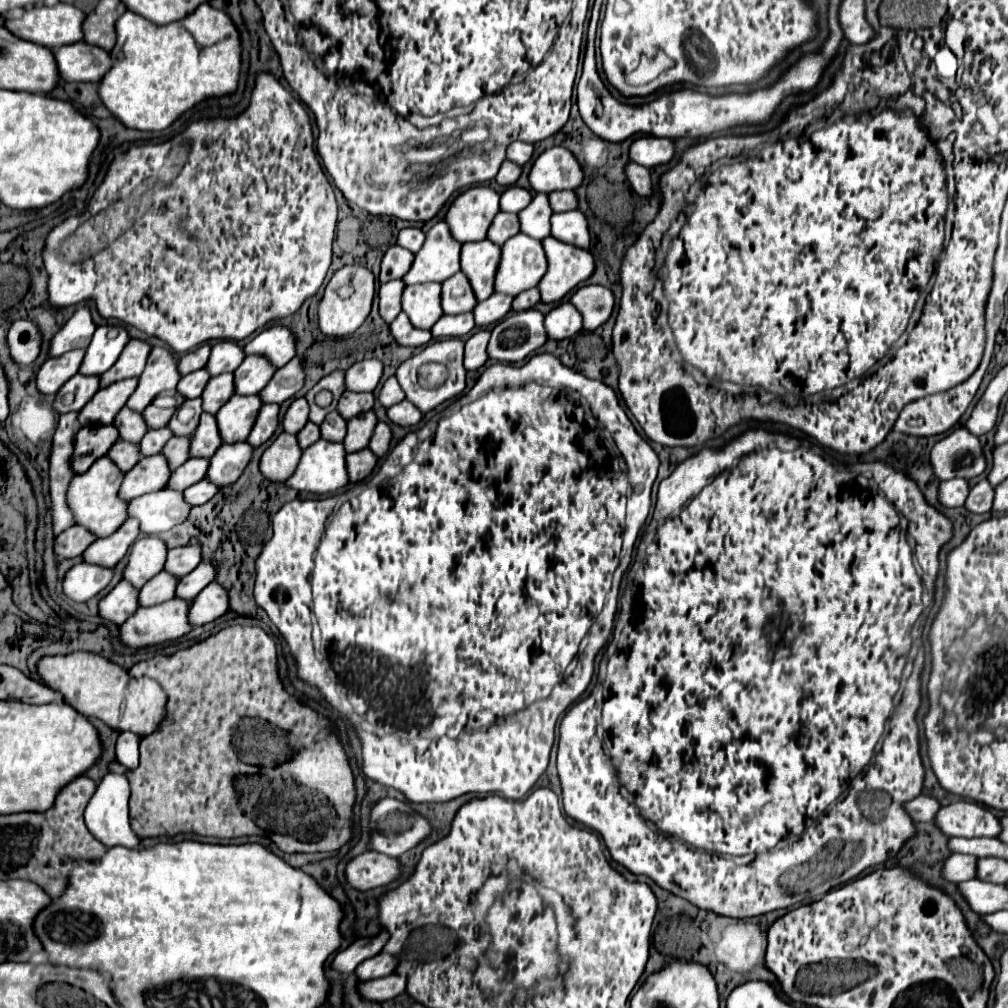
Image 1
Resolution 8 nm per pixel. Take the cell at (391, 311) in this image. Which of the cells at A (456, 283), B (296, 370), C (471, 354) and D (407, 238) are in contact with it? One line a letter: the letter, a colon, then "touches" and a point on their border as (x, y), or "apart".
A: apart
B: apart
C: apart
D: apart

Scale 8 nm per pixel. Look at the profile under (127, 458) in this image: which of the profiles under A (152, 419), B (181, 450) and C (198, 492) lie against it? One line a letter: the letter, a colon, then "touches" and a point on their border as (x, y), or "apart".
A: apart
B: apart
C: apart

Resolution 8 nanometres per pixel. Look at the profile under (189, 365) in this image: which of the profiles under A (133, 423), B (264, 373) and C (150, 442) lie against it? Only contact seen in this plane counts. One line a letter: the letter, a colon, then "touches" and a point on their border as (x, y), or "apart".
A: apart
B: apart
C: apart

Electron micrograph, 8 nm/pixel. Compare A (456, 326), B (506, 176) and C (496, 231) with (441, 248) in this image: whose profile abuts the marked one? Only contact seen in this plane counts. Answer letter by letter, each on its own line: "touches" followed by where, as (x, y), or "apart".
A: apart
B: apart
C: apart

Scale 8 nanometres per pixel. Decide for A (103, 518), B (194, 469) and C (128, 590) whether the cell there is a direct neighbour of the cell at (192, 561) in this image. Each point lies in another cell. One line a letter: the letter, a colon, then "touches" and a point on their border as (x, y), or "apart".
A: apart
B: apart
C: apart

